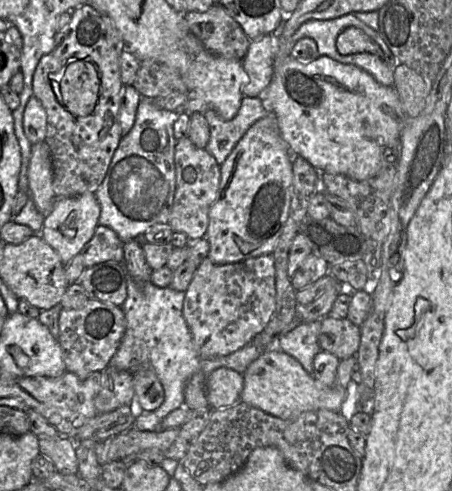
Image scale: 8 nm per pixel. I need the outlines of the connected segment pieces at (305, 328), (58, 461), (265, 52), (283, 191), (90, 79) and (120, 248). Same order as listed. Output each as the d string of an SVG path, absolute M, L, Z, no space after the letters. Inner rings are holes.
M303 322L278 339L278 349L295 358L309 374L313 372L314 357L321 351L318 342L321 322Z
M59 435L54 438L38 438L39 451L55 466L55 470L63 475L78 473L76 446L74 439Z
M270 35L251 41L242 60L247 82L242 88L244 97L259 97L269 86L274 73L274 49Z
M268 112L248 129L220 166L219 189L209 211L206 231L206 239L210 245L208 259L214 264L232 264L273 254L289 216L293 183L292 163L291 149L282 138L277 119L274 114Z
M91 62L70 63L60 82L60 91L68 111L92 113L99 96L100 78Z
M98 225L91 240L82 248L80 252L83 256L83 263L86 268L93 267L106 261L124 262L124 242L109 227Z

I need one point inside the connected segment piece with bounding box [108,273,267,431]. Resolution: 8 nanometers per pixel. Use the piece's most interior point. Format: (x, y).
(157, 335)

